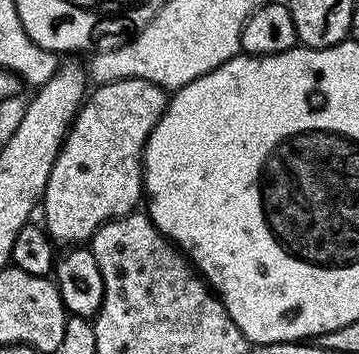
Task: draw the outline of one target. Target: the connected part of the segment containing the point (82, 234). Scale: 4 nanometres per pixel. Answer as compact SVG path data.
M143 79L100 83L87 94L74 122L70 124L70 130L66 132L66 140L58 150L52 173L48 173L48 185L42 194L40 215L42 211L46 218L44 230L55 244L85 244L105 223L132 214L139 206L138 202L143 202L142 153L146 150L152 129L166 111L167 102L168 95L163 88Z

